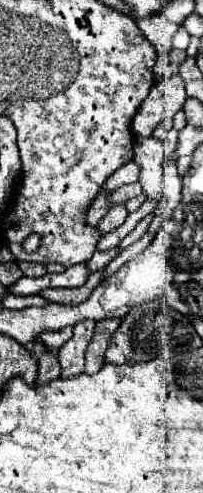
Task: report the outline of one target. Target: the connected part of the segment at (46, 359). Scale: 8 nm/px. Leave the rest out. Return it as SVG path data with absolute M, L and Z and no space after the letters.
M41 343L35 345L35 351L37 351L37 359L39 359L39 377L37 377L37 383L39 385L47 385L47 381L59 379L61 367L59 367L57 357L53 353L45 353Z

